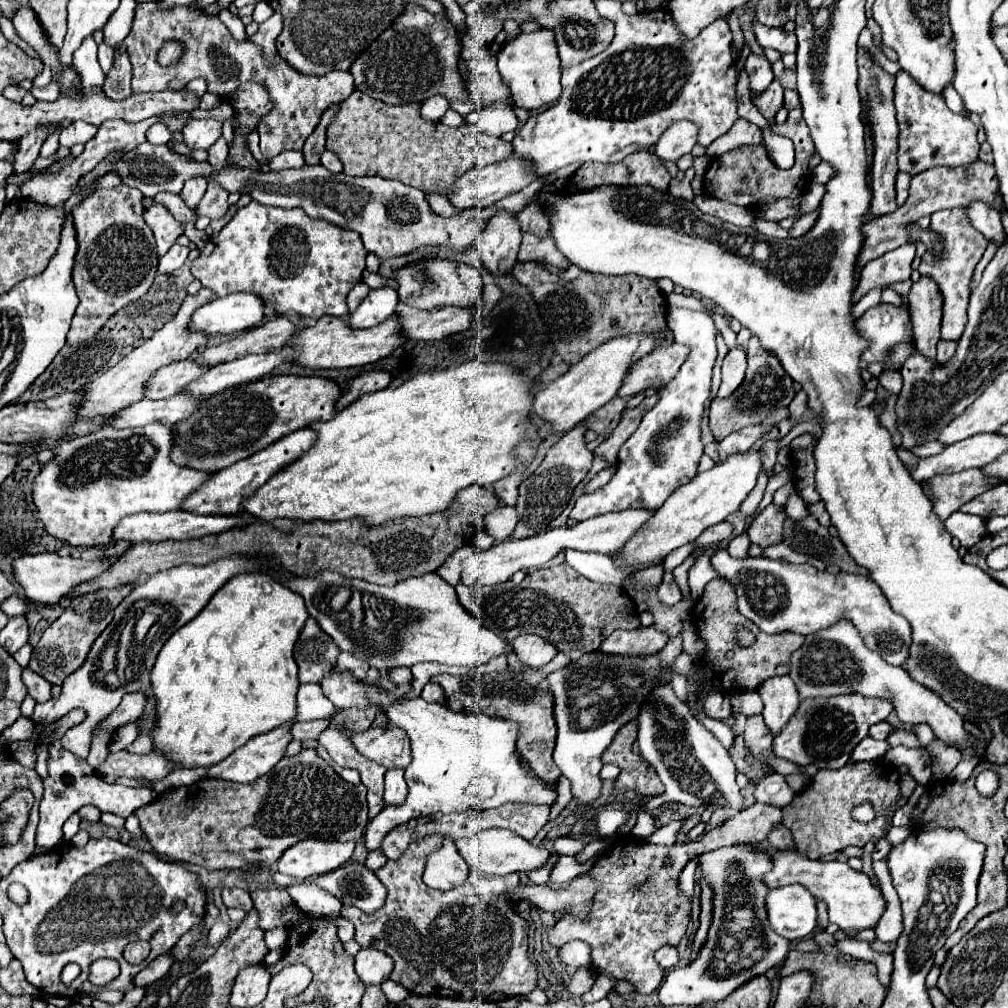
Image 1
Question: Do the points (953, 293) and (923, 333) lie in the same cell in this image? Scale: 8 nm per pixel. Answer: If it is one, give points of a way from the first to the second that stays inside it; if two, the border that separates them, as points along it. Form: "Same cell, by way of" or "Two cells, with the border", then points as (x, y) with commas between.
Two cells, with the border (922, 275), (935, 280), (943, 296), (940, 339)

